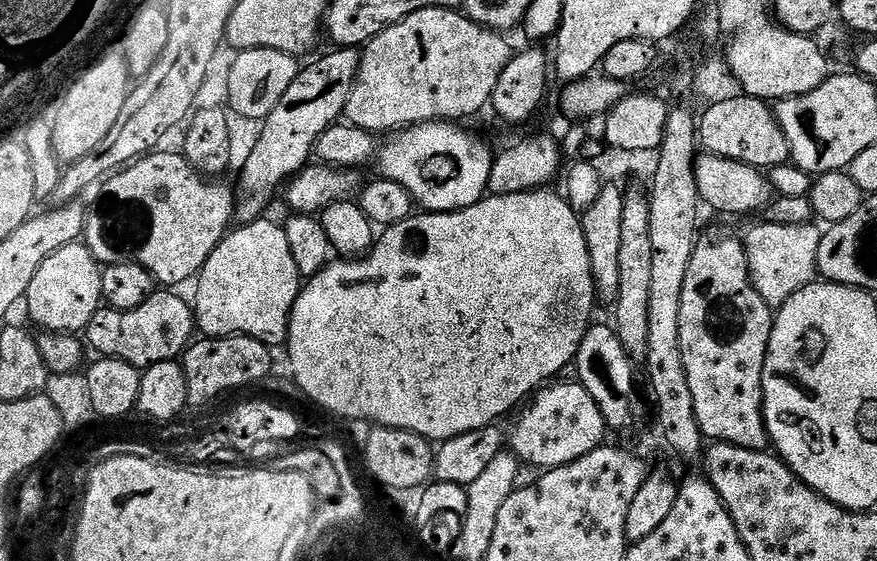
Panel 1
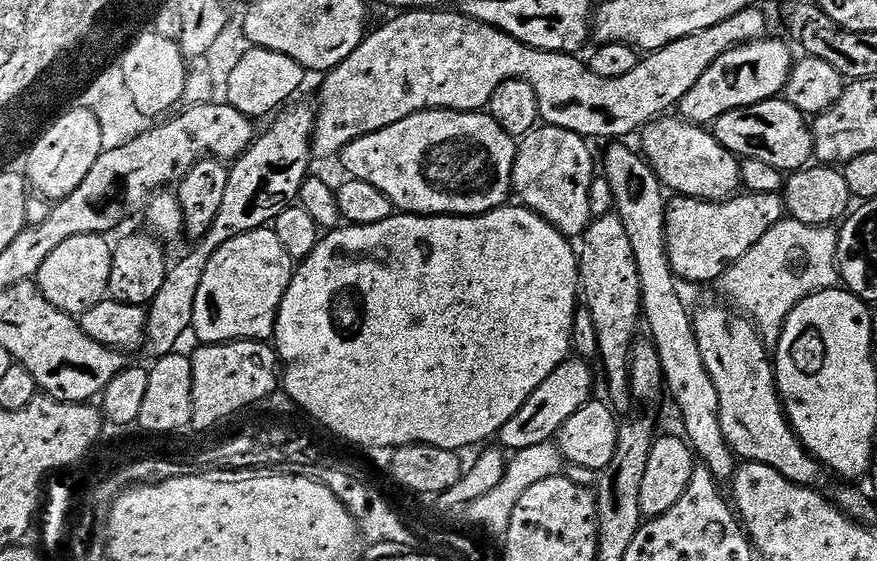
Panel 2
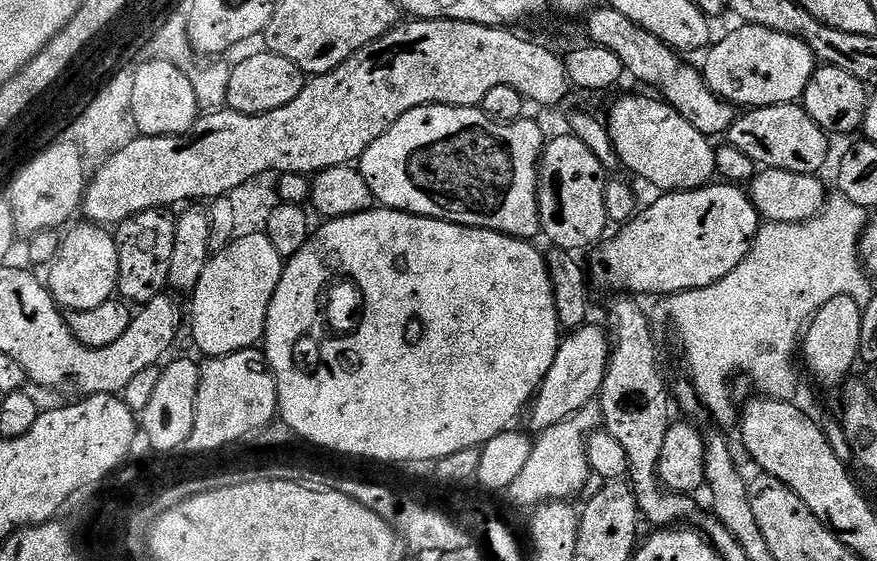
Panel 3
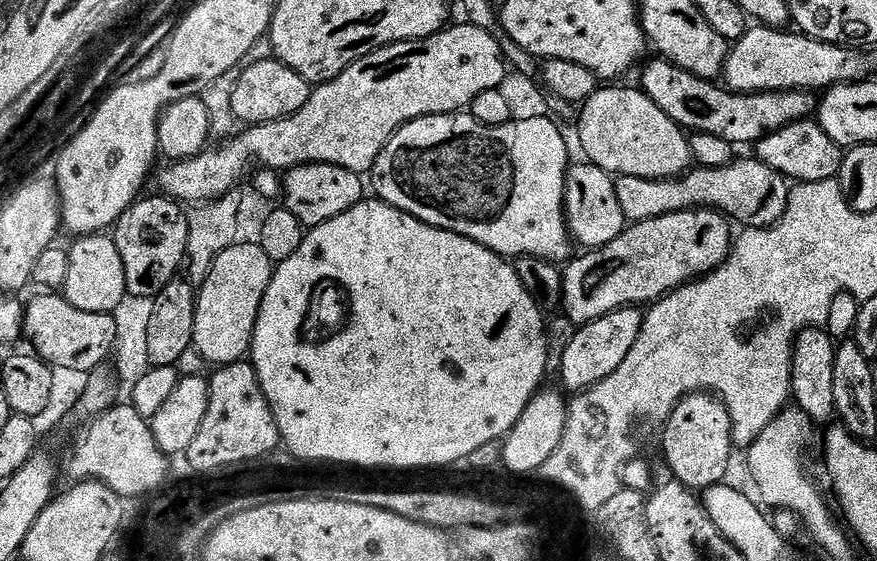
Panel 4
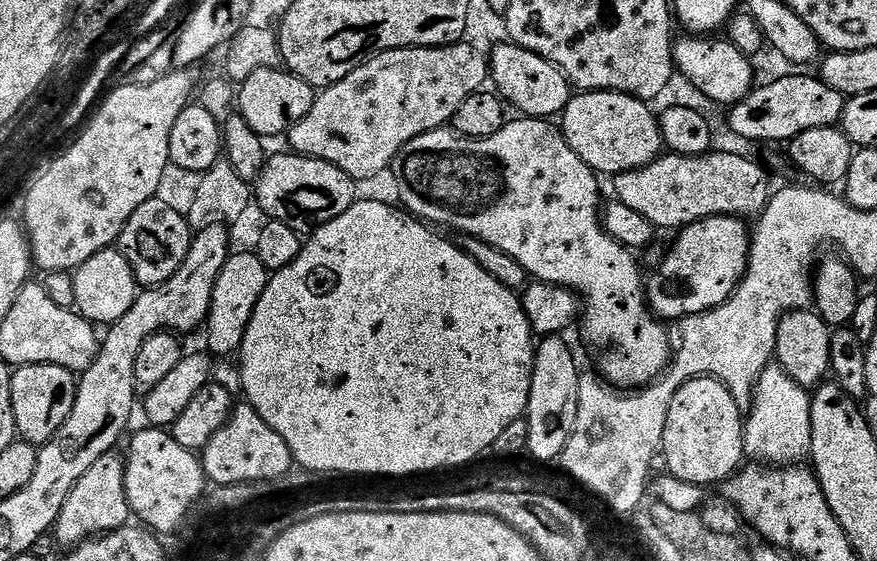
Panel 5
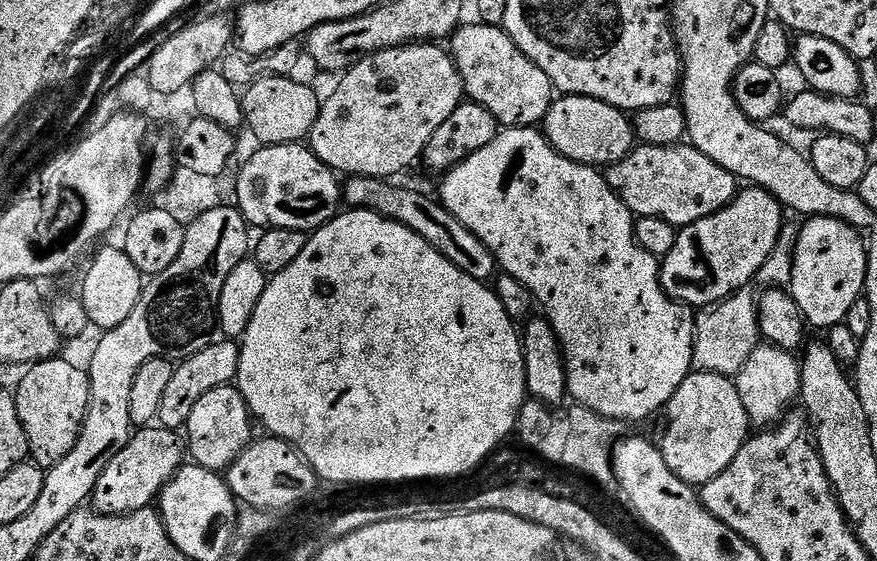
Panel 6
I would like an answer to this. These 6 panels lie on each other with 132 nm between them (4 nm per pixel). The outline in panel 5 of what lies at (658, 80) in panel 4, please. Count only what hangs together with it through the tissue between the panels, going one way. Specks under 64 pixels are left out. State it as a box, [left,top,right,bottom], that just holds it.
[728,75,846,142]

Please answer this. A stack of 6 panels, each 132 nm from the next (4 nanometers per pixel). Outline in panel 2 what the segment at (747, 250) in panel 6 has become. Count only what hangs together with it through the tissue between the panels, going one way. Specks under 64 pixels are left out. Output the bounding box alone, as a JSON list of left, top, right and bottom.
[498,358,593,454]

